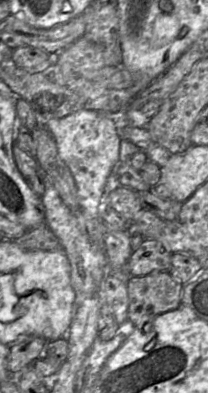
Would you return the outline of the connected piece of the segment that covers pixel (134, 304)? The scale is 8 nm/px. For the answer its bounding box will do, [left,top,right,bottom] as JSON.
[128,271,183,330]

